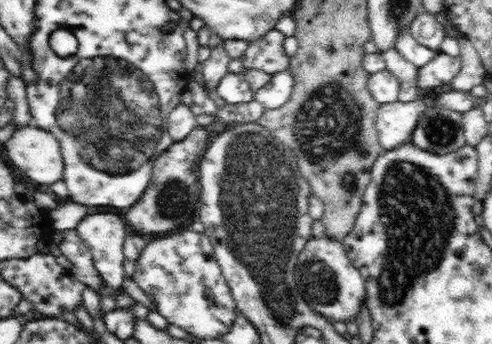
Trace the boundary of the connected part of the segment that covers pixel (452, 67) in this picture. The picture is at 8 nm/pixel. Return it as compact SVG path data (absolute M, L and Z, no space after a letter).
M440 51L428 64L418 69L418 87L420 94L427 93L435 87L450 84L460 73L462 61Z

